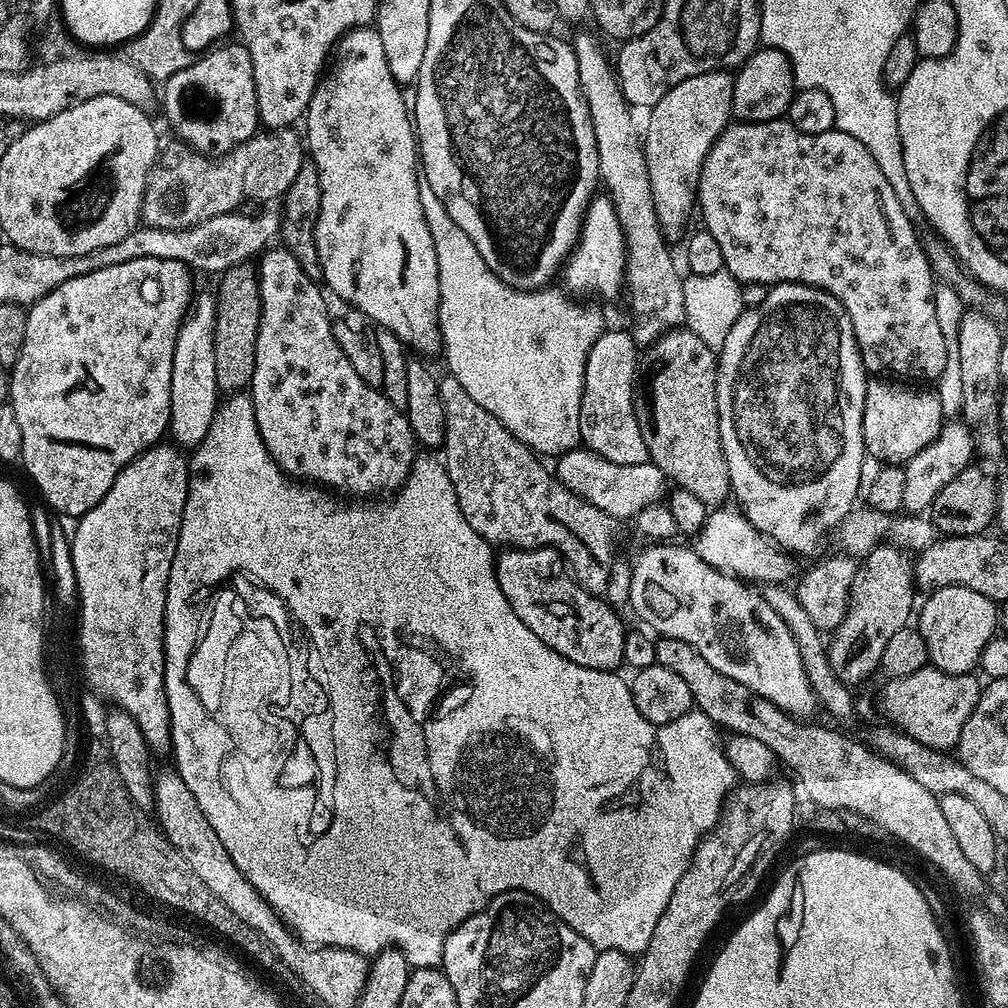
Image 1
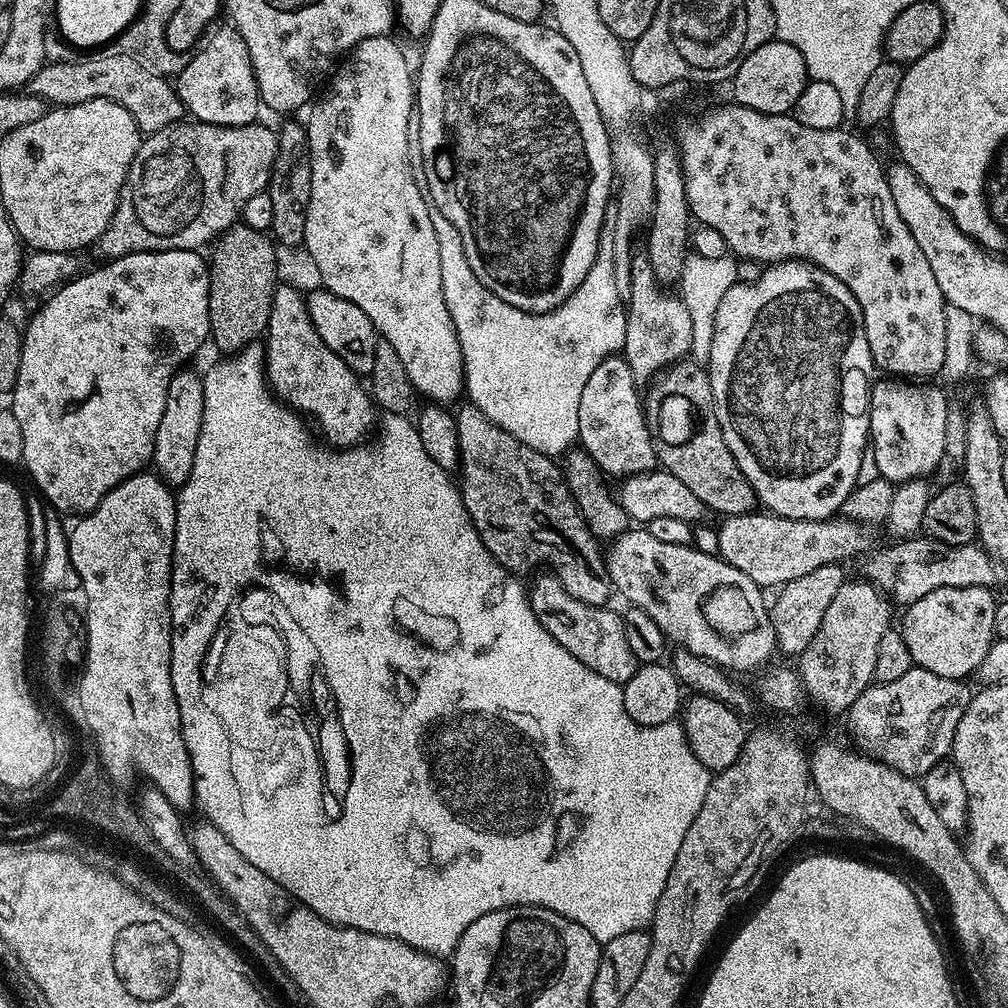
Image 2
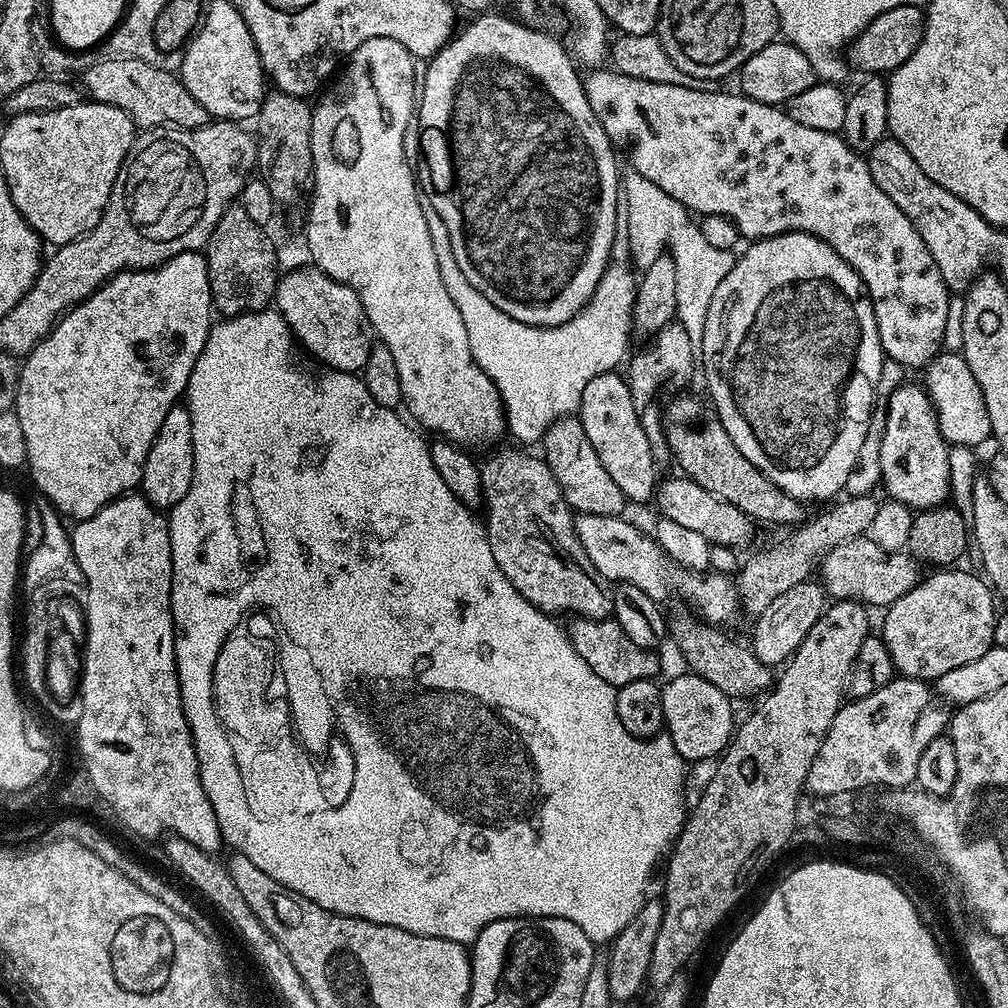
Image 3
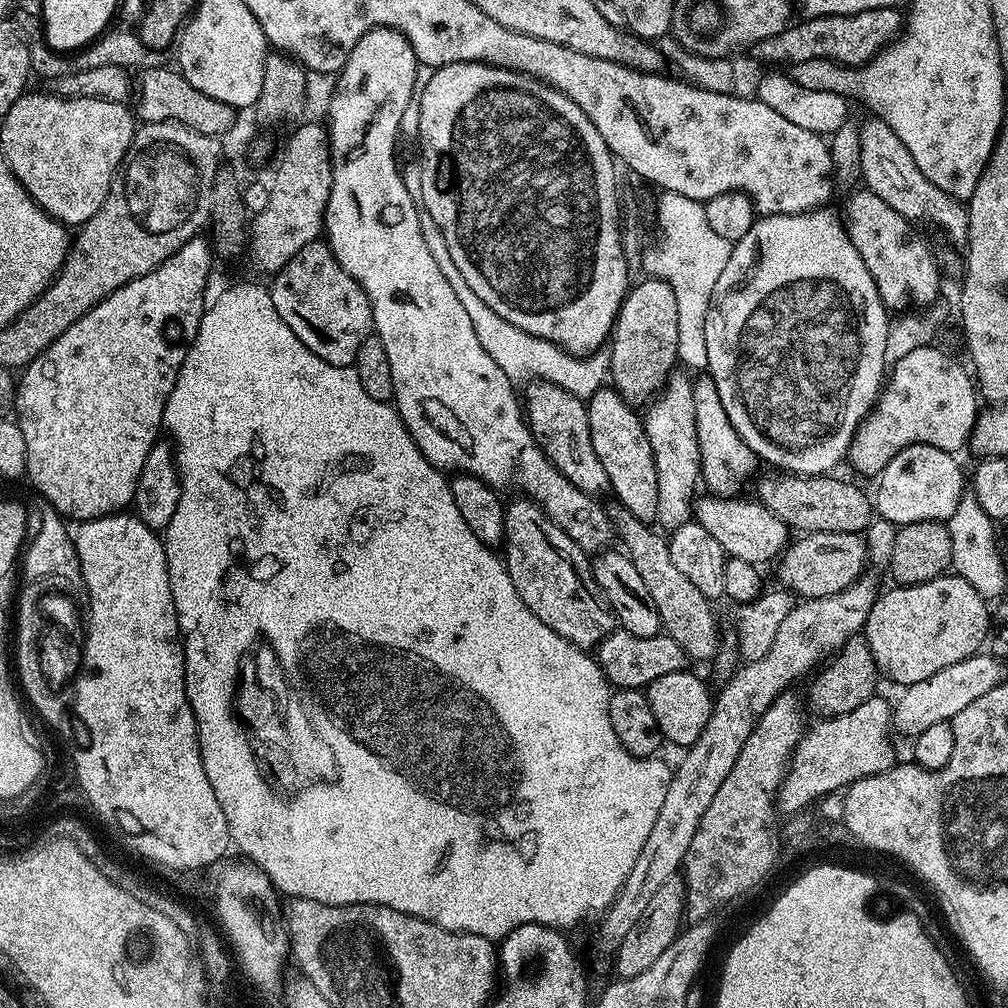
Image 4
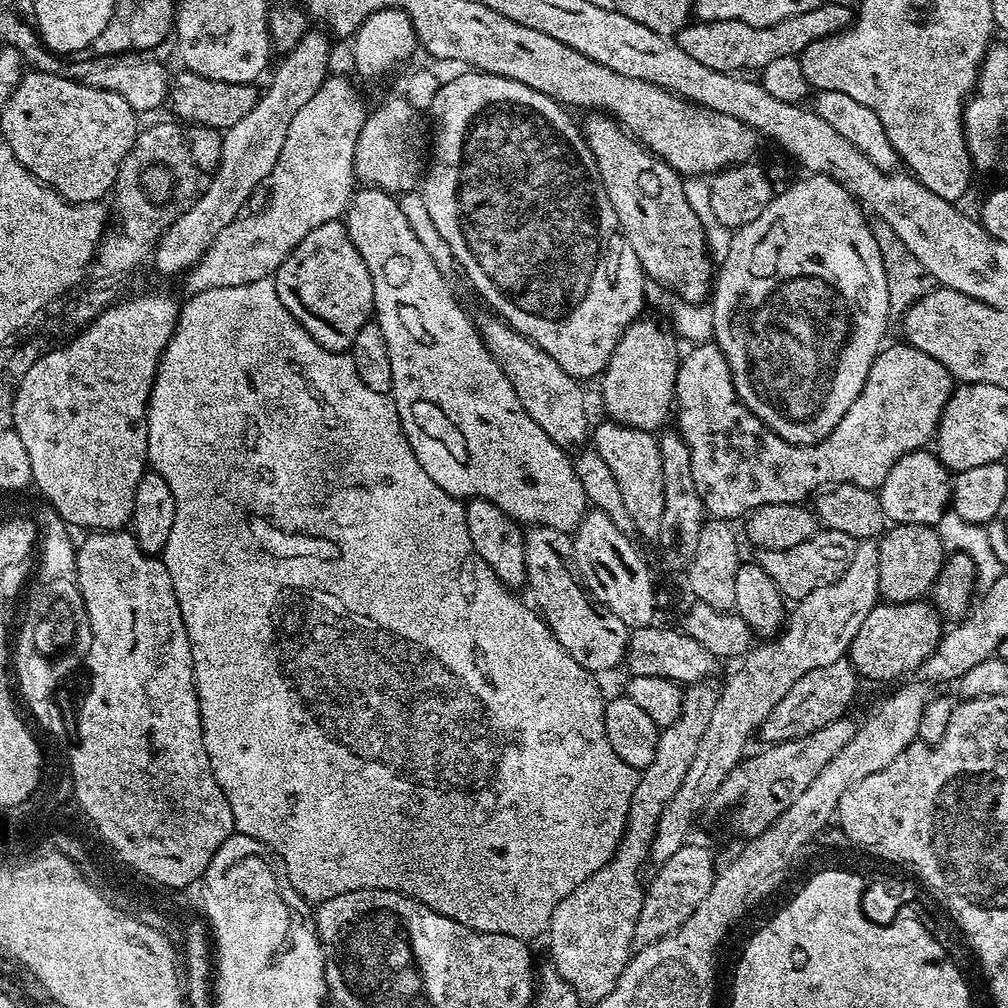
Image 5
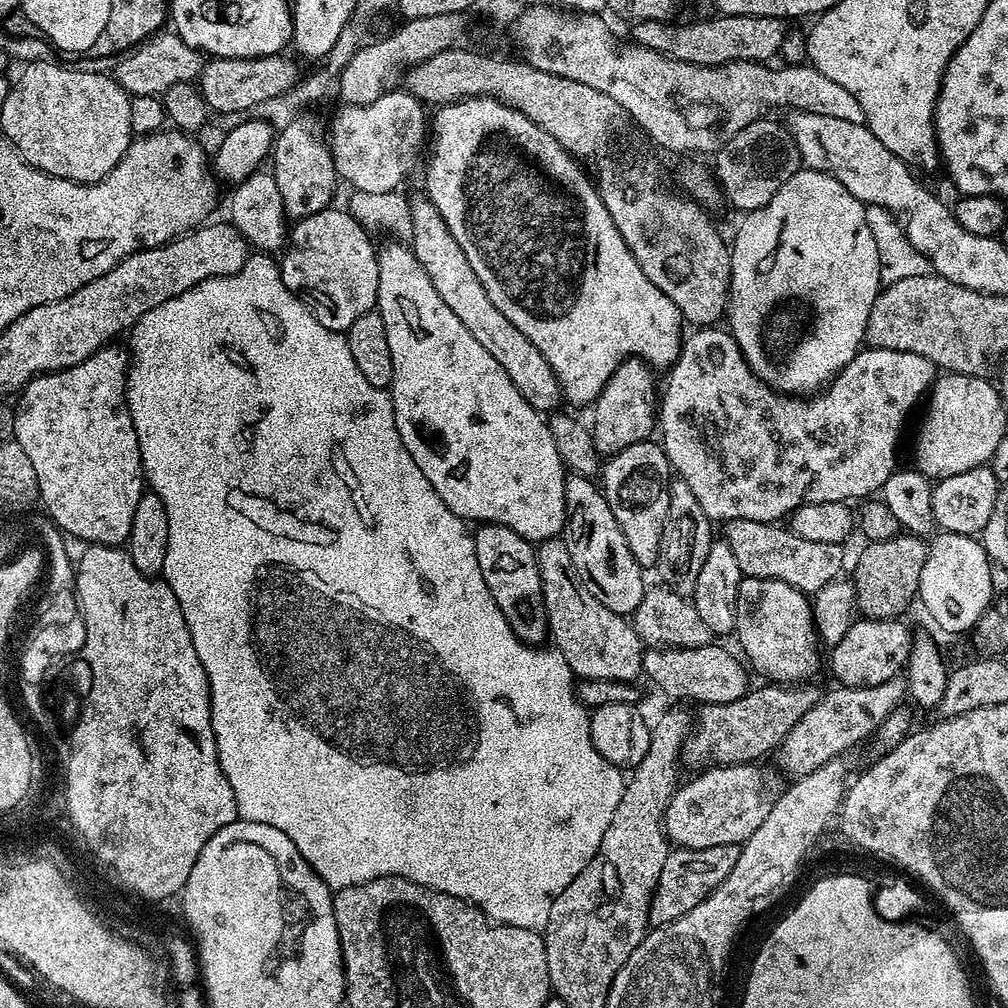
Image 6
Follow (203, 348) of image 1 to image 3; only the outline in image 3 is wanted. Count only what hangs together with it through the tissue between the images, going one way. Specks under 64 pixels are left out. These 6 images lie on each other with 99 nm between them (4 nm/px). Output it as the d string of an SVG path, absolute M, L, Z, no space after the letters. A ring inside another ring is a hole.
M177 402L162 418L162 426L158 426L158 434L150 446L150 454L146 454L146 466L142 470L139 491L148 499L149 504L161 510L171 510L186 498L186 490L190 490L190 482L194 478L194 438L192 423L187 407Z

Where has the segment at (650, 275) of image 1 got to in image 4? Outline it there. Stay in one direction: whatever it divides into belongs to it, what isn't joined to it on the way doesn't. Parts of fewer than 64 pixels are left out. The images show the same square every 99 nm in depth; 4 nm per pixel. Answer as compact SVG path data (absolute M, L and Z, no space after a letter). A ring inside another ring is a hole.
M673 371L665 380L664 387L656 393L651 403L647 405L646 411L648 413L645 411L642 416L646 439L650 441L650 450L654 454L654 470L658 474L658 514L656 520L659 523L664 523L665 529L668 530L682 526L687 520L693 519L694 501L698 496L696 484L698 488L701 483L700 447L698 446L698 426L694 418L693 383L693 377L687 371Z

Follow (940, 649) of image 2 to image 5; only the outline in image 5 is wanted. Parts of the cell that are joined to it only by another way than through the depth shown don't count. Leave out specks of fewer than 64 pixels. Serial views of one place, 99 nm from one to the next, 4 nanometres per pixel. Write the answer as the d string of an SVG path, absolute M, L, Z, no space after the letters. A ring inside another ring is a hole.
M887 602L877 603L874 610L870 610L870 614L866 614L865 620L862 622L862 626L858 629L858 634L854 634L854 642L848 648L848 654L846 659L854 666L857 677L863 678L864 676L868 680L896 680L899 681L901 678L899 676L904 676L907 674L915 673L916 667L921 664L926 658L930 658L930 654L934 654L934 650L940 645L940 637L942 635L942 627L940 628L940 623L942 623L941 617L938 615L935 607L928 602L913 602L910 604L889 604Z

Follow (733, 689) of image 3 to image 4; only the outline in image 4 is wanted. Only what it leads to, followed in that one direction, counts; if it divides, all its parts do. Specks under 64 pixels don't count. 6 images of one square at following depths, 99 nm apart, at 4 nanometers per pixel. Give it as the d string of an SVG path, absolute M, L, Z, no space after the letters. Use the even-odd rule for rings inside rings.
M618 502L607 505L608 521L612 523L615 535L621 540L623 551L634 562L634 567L638 569L638 574L642 578L642 583L646 585L646 591L650 593L650 598L658 610L660 627L682 650L687 654L689 661L704 660L711 661L718 649L716 642L716 616L712 613L713 601L708 600L686 578L686 574L680 573L678 566L674 566L674 561L670 558L670 546L667 539L652 529L651 523L634 518L626 506Z

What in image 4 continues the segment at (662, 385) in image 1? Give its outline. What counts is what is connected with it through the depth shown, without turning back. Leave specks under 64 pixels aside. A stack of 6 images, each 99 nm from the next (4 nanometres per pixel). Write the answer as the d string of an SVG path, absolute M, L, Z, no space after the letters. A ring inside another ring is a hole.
M772 474L776 476L768 476L765 480L757 479L755 495L761 504L774 514L778 514L778 518L782 518L782 522L787 524L789 529L795 530L797 533L807 534L810 532L859 532L863 533L864 529L872 523L874 519L874 500L871 495L868 496L856 484L851 484L848 480L839 480L836 474L825 474L823 476L797 476L795 474Z

